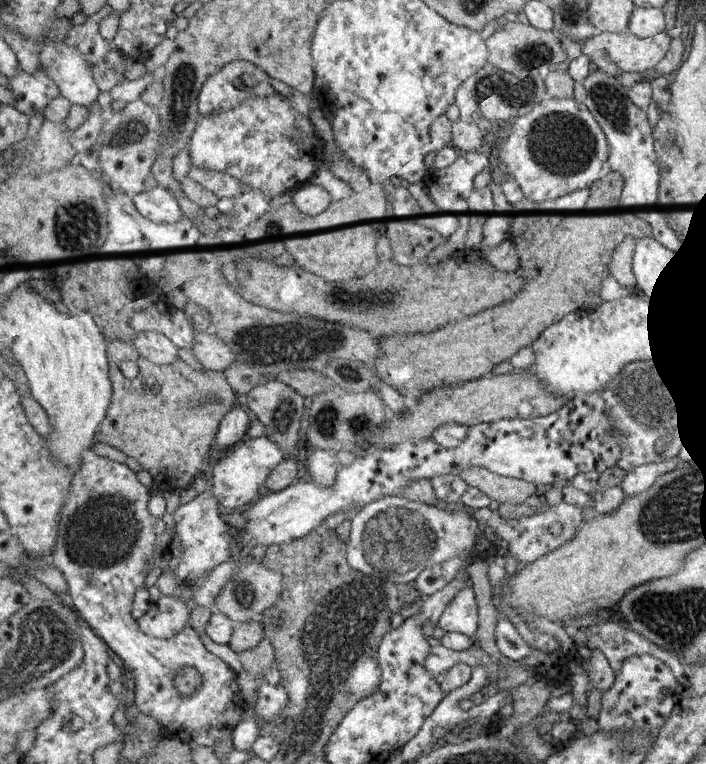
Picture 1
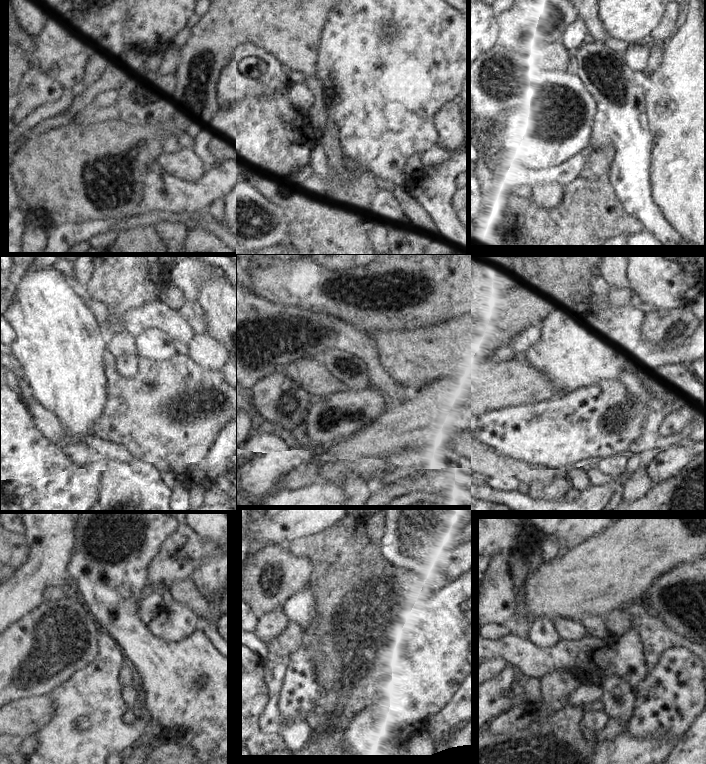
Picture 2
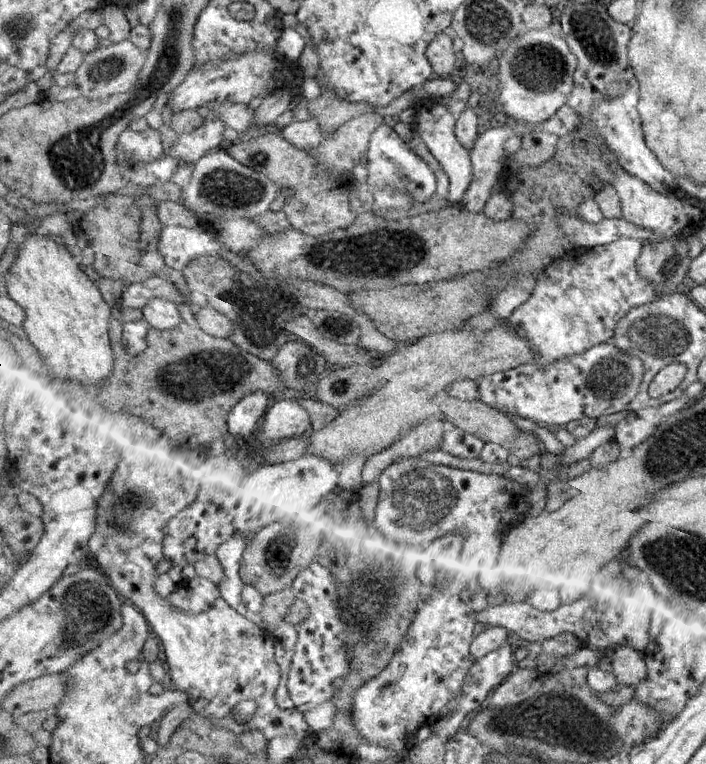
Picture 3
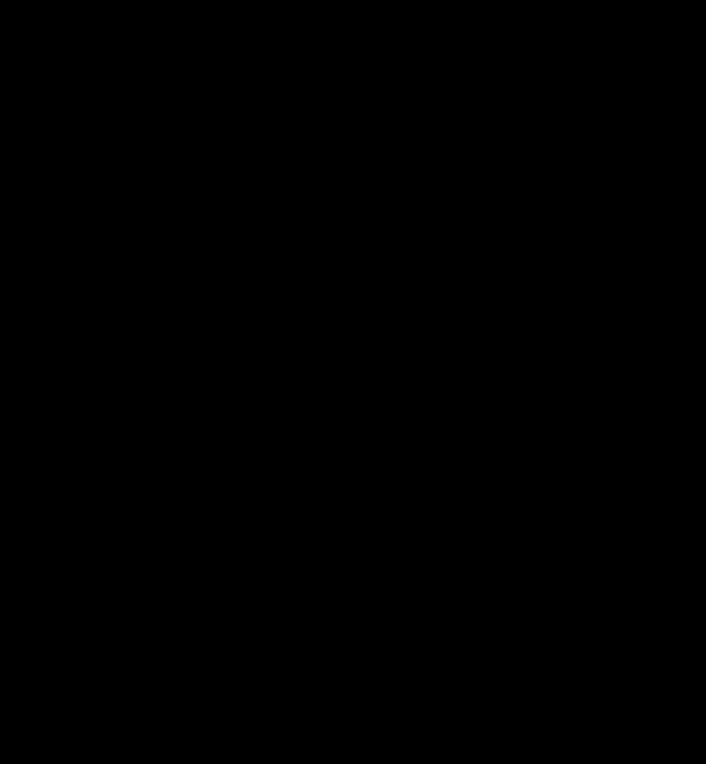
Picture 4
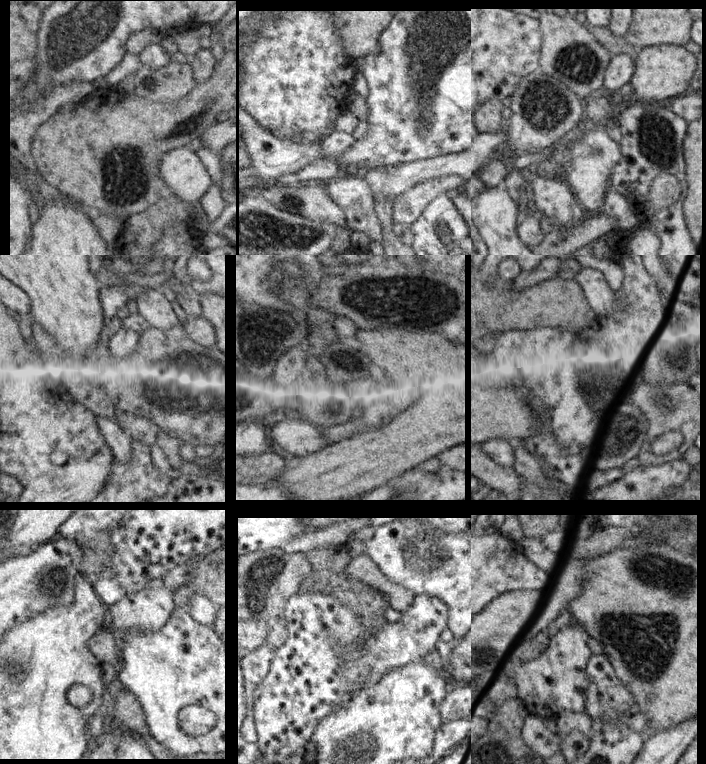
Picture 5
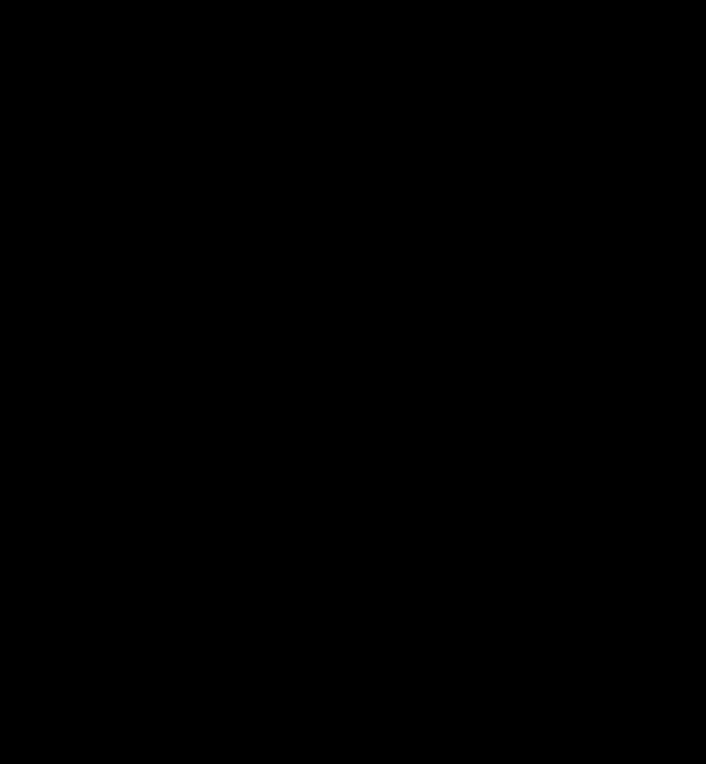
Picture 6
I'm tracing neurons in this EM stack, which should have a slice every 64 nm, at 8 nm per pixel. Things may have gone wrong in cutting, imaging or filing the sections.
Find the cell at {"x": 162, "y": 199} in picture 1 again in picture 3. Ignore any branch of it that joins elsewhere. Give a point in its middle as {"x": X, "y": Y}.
{"x": 147, "y": 146}

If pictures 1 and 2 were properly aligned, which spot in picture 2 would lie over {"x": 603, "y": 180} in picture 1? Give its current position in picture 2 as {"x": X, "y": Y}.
{"x": 596, "y": 147}

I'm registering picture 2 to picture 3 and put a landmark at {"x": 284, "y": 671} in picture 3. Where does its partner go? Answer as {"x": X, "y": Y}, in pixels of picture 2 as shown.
{"x": 272, "y": 692}

